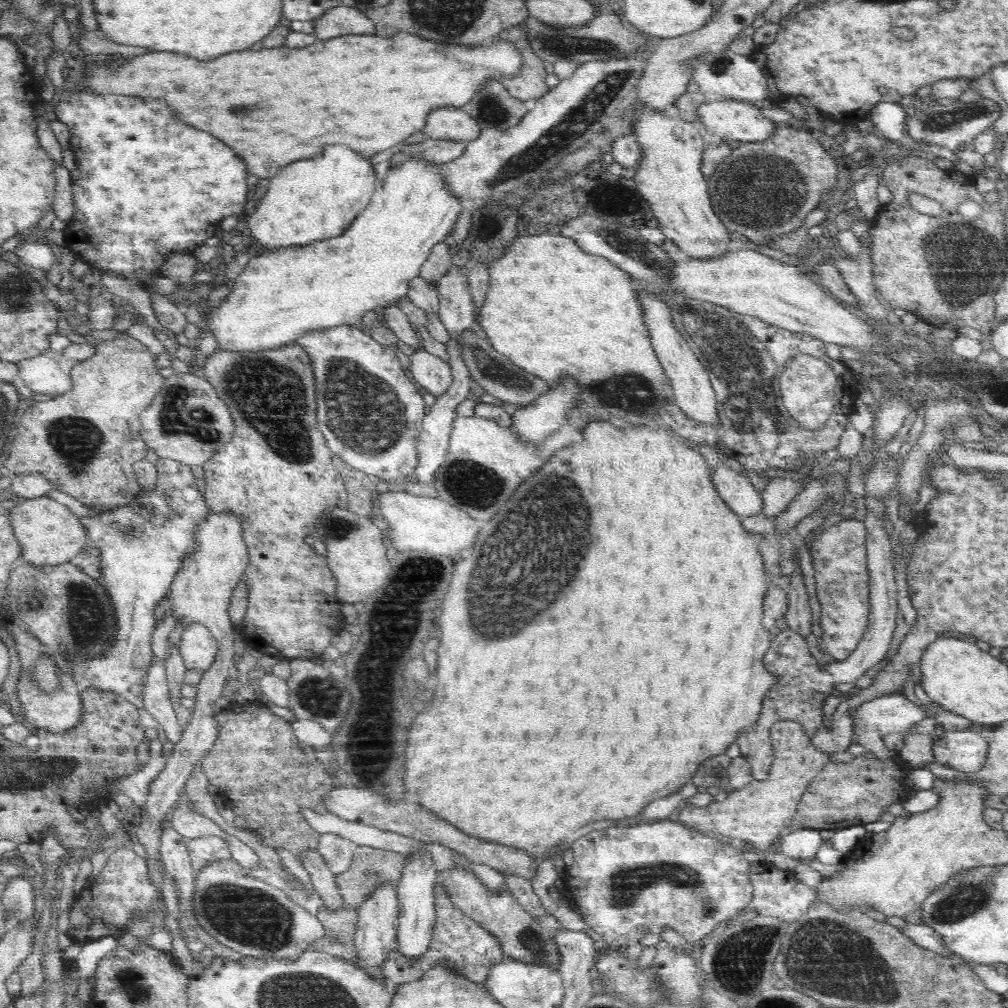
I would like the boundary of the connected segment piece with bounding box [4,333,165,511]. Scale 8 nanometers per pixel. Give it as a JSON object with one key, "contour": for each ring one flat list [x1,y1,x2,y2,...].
{"contour":[[126,333,96,343,94,347,94,356,72,368,73,385,70,390,48,401,30,403,30,408,16,419,4,471,16,475,38,473,50,480,56,489,72,495,82,504,108,511,120,505,133,505,134,498,141,492,134,464,146,458,147,448,140,441,142,425,139,418,158,396,165,379,156,368,158,356]]}

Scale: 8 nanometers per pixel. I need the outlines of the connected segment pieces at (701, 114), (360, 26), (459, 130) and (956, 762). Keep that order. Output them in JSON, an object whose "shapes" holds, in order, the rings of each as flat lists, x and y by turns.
{"shapes":[[[713,98,701,104,696,111,697,121,706,129,714,140,738,140,742,142,758,142,769,139,778,130,780,124,770,121,753,105,734,99]],[[344,4,331,8,313,20,316,40,328,40,348,34,376,34,375,24,358,8]],[[454,105,428,111,426,124,420,130,428,138,466,142,478,138,481,131,472,115]],[[972,730,948,731,932,743,936,763,970,773,984,766,988,749,988,736]]]}

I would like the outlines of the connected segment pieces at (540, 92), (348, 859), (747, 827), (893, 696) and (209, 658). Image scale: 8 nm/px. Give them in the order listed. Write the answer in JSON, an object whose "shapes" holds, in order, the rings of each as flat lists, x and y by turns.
{"shapes":[[[518,24,511,29,503,30,496,37,497,40,515,44,523,60,520,70,515,75,501,78,501,83,505,85,508,93,523,101,535,100,548,94,550,88,544,83,547,74,544,70,546,63,530,48,527,36,523,34,523,26]],[[326,832,318,840,318,853,335,875,346,872,352,865,354,854,359,848,350,840]],[[793,720,776,722,770,728,770,734,774,758,766,780,754,780,744,788,732,790,723,802,712,802,706,807,686,804,678,814,679,823,736,844,747,843,750,848,759,852,767,850,776,840,775,837,791,831,797,805,813,778,829,762,829,753,816,749,803,725]],[[894,692,879,696,874,700,868,700,868,702,860,704,858,708,850,710,850,713,854,717,852,730,854,730,857,742,873,752,873,755,880,761,890,761,898,754,885,746,882,736,891,732,909,733,912,731,912,726,916,726,918,722,928,718,928,713,924,707,911,702,902,692]],[[190,623,183,628,179,649,186,670,200,669,205,672,216,658,217,644,206,626,200,623]]]}

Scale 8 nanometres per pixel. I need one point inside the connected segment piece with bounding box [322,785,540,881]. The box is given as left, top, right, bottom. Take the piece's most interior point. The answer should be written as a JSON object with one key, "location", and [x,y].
{"location":[370,808]}

